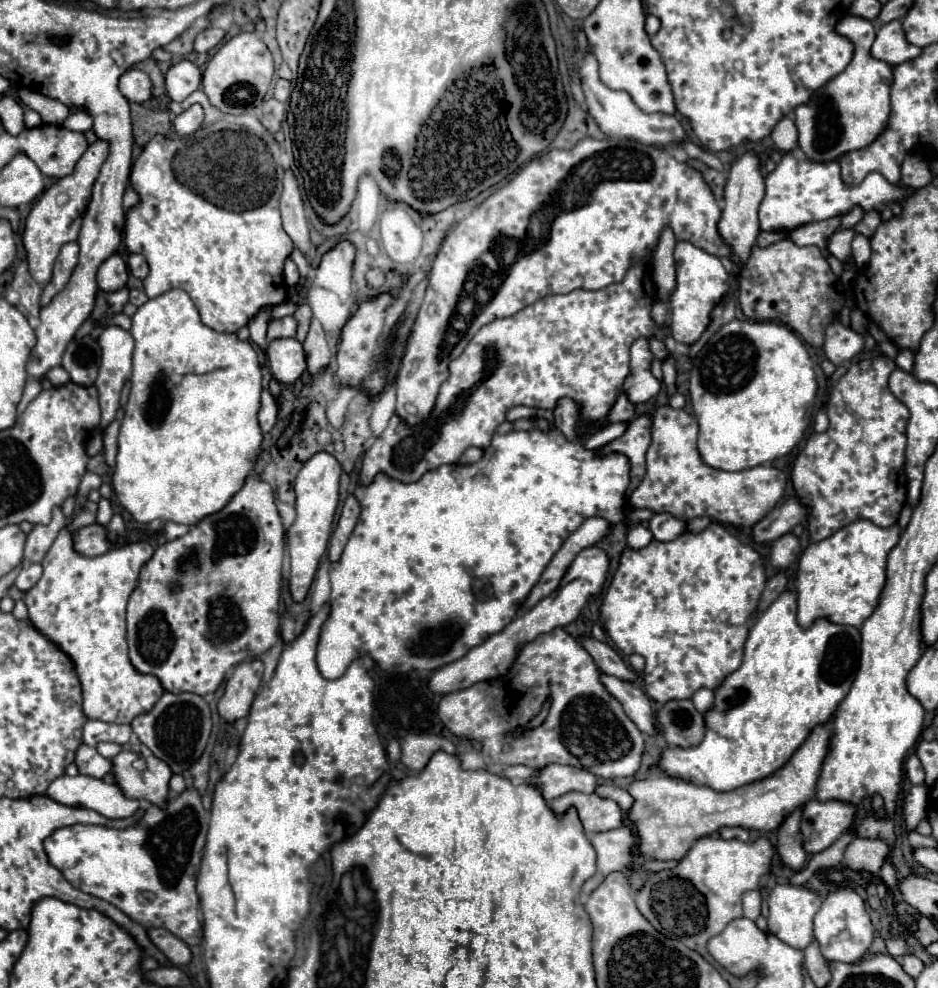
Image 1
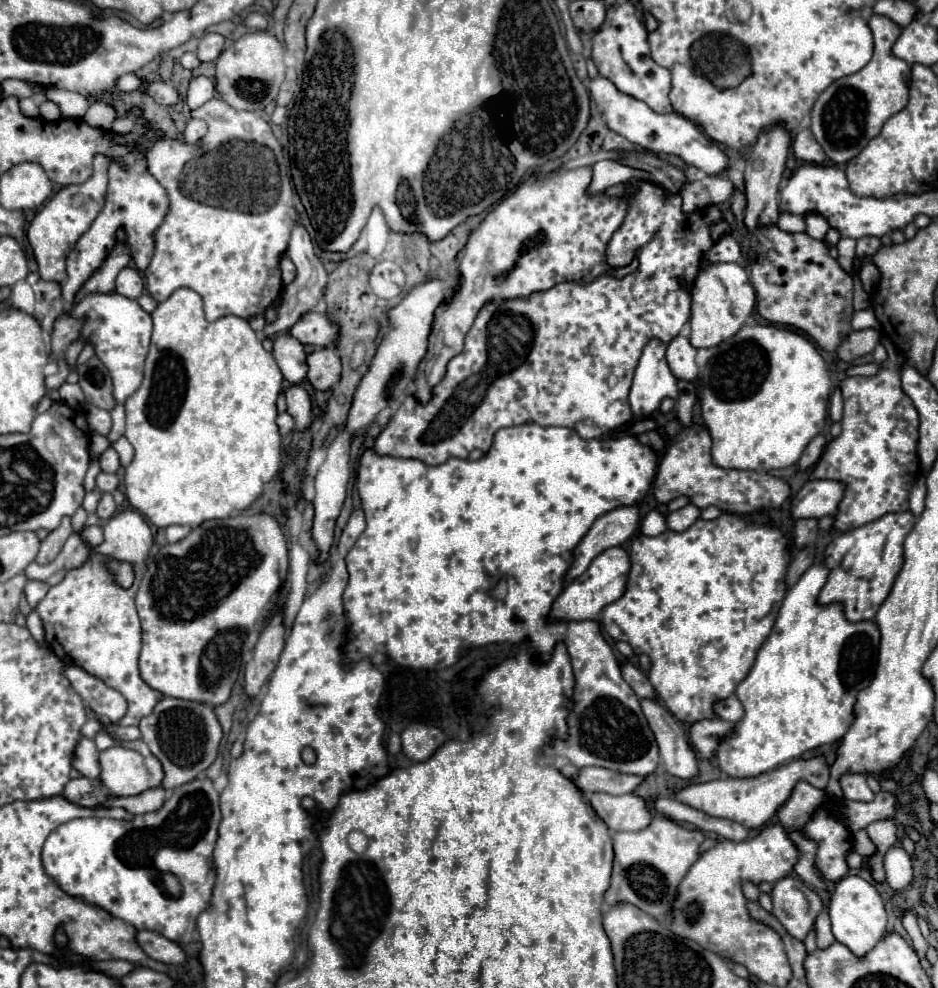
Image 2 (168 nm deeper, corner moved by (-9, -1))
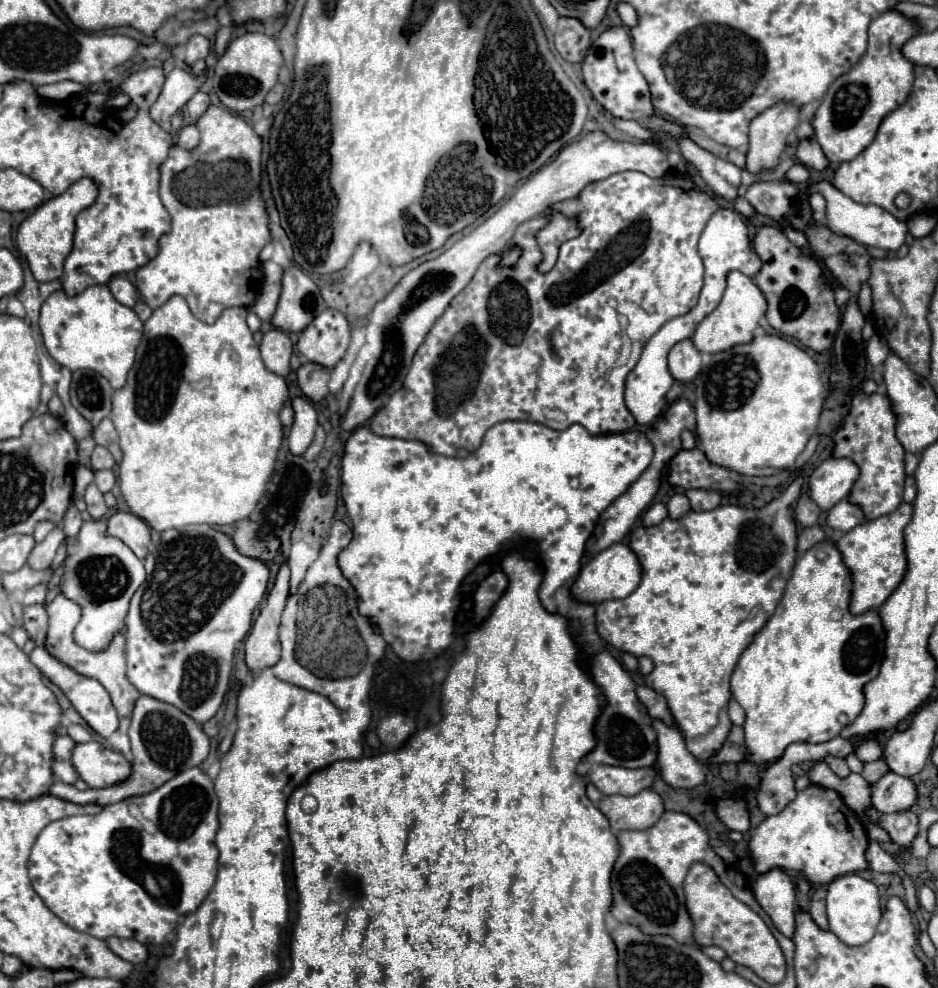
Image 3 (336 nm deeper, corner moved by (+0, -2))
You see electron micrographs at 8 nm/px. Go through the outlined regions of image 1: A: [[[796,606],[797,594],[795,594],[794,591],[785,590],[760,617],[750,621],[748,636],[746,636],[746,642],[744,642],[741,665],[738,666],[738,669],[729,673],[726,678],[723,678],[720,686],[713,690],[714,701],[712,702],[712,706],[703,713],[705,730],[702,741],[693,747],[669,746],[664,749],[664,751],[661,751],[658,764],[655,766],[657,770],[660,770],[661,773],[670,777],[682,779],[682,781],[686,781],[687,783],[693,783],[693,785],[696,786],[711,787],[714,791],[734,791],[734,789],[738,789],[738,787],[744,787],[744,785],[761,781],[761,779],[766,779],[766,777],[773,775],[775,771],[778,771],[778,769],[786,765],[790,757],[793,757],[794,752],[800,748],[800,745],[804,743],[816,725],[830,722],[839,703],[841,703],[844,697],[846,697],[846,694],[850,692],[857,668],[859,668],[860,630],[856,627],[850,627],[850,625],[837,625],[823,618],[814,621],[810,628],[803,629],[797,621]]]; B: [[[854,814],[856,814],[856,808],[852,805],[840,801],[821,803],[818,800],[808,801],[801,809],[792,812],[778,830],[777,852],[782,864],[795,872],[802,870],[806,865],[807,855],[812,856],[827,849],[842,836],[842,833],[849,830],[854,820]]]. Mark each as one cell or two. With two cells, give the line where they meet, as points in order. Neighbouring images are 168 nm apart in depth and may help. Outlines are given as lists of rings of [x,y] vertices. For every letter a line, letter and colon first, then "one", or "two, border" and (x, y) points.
A: one
B: two, border (801, 809), (798, 827), (801, 835), (801, 847), (807, 854)

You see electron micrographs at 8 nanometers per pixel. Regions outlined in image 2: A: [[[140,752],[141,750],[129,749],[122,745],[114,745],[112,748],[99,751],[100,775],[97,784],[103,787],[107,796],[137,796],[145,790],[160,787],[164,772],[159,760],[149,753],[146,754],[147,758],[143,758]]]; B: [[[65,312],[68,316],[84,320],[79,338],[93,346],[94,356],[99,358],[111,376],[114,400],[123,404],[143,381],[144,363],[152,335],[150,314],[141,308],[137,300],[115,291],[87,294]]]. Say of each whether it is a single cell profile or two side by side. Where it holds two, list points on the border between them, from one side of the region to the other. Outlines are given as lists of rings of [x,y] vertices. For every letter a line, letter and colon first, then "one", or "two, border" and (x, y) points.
A: one
B: one

